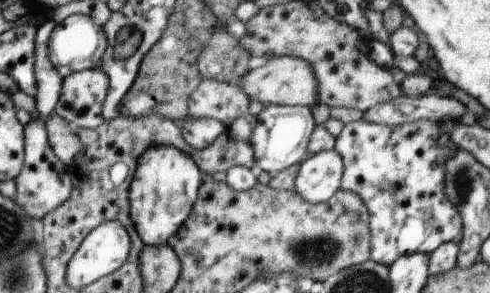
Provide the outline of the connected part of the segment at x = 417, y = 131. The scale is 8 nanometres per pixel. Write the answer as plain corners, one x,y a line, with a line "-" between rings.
360,119
357,121
352,121
351,123
346,123
341,129
341,133
337,135
334,141
334,146
332,149
335,149
337,153
340,154
340,157
343,159
344,171
343,177
341,180
340,189
345,189
351,191
351,193
357,193
357,197
361,198
361,201
368,208
369,213
369,227
371,231
371,257
375,263
379,263
384,266
390,266
395,263
400,256
405,254
411,255
412,253
426,253
430,254
435,251
436,248
439,248
441,244
447,243
448,241
458,243
462,238
462,233
464,231
464,226
461,225
461,217
458,211
458,207
455,206
455,202
451,202
446,192
446,170
445,164
449,160
452,160
453,157
457,155
458,147
445,138
444,126
442,121
439,122
433,121
433,119
419,119
413,123
406,123
396,126
379,125
375,123
369,123
365,119

